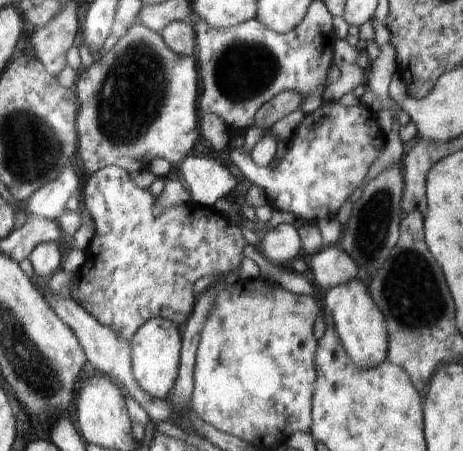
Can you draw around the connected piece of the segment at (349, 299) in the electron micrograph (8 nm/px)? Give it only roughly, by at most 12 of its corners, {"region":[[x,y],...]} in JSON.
{"region":[[360,279],[323,306],[358,368],[387,360],[386,320]]}

